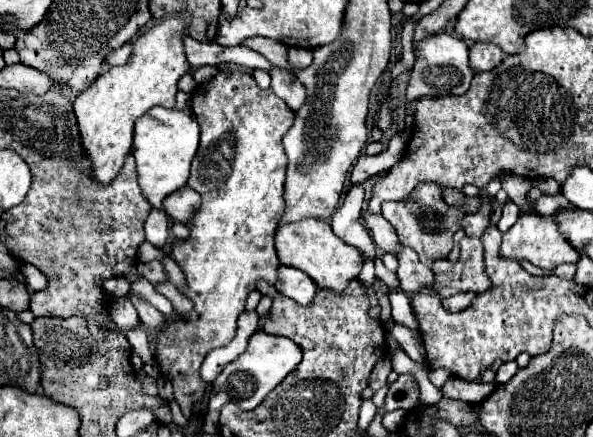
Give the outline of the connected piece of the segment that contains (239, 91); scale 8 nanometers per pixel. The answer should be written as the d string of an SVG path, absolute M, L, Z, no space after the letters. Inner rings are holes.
M219 70L217 76L213 76L209 82L199 84L193 90L191 108L201 126L201 142L193 158L187 184L201 194L203 204L197 218L193 218L193 226L189 226L189 238L173 242L173 258L187 278L187 288L183 294L191 298L195 306L191 314L183 318L183 322L171 322L161 330L157 336L155 356L163 376L173 382L175 400L187 418L191 416L191 406L205 396L209 386L199 378L203 358L209 350L225 346L233 340L237 332L237 318L245 308L249 292L255 290L255 282L265 280L271 286L277 282L277 270L281 262L273 236L279 226L279 218L285 212L287 174L287 158L281 146L281 138L295 122L293 110L289 110L289 106L271 90L259 88L255 78L245 70Z

